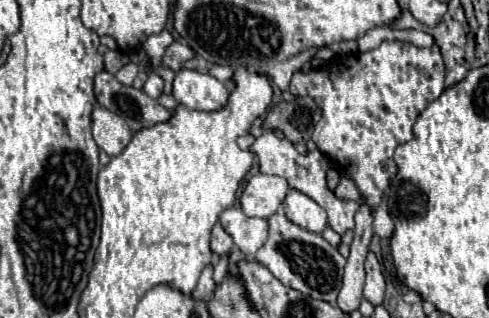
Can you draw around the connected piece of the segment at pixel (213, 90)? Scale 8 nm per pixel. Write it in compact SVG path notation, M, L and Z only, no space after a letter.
M182 68L172 82L172 96L192 110L218 110L228 100L228 90L210 74Z

